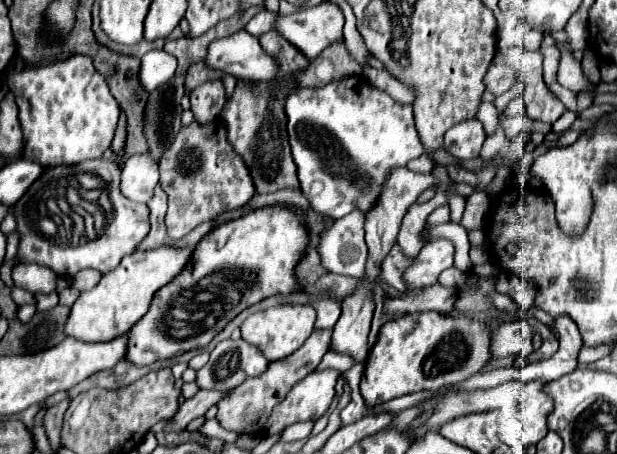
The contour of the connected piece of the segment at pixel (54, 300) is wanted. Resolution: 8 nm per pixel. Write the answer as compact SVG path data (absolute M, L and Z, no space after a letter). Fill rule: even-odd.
M57 293L50 294L36 294L34 296L36 298L36 310L38 312L45 312L48 310L52 310L59 303L59 297Z

